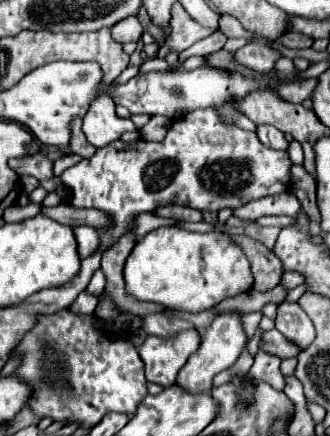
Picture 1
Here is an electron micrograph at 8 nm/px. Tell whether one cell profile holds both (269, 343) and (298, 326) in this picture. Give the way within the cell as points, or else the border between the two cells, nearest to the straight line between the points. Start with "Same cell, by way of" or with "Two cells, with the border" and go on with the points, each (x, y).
Two cells, with the border (275, 328), (277, 328), (285, 336), (285, 339), (287, 339), (287, 341), (290, 341), (295, 347), (298, 347), (298, 350), (300, 352)

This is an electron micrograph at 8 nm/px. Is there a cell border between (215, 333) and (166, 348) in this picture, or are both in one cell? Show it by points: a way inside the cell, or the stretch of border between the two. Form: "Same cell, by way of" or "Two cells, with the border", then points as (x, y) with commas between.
Two cells, with the border (176, 384), (181, 369), (189, 360), (189, 357), (197, 351), (198, 344), (201, 344), (200, 333)

